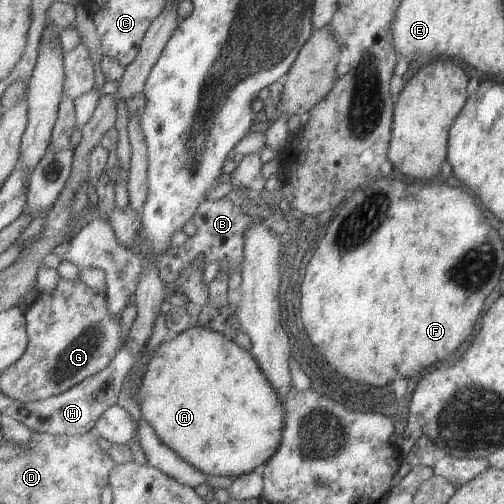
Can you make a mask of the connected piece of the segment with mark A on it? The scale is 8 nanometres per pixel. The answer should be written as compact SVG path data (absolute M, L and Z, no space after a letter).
M204 321L181 332L173 340L161 343L155 351L137 396L142 416L153 425L157 436L181 458L209 476L242 477L261 470L281 446L286 406L252 351L228 340L223 333L211 330Z

